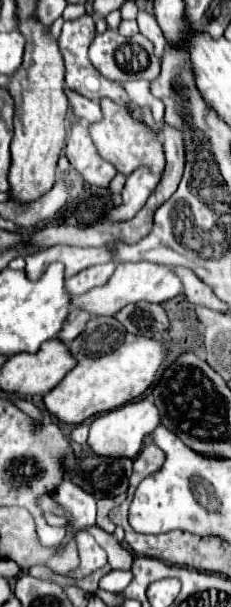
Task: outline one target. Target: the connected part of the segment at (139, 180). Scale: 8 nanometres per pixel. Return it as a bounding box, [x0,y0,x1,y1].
[107,167,159,223]

